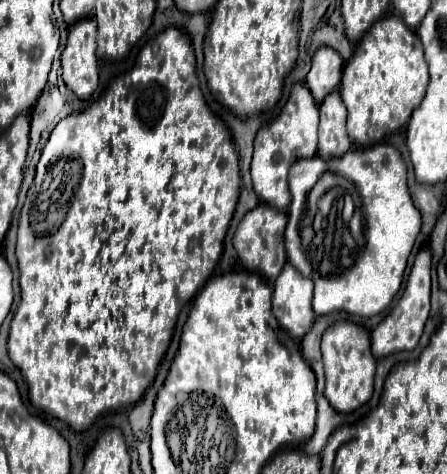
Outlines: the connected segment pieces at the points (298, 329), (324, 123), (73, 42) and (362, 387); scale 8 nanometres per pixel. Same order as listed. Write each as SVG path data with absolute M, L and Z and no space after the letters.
M287 262L279 278L275 280L273 316L277 318L279 326L297 340L303 340L303 336L317 320L311 308L311 296L313 280L301 276L301 272L297 272L293 264Z
M331 92L319 106L321 124L319 124L319 156L323 160L343 156L351 148L347 136L347 108L339 92Z
M93 18L69 26L67 46L61 54L63 82L79 100L87 100L99 84L99 62L95 56L97 28Z
M335 322L321 340L325 366L325 396L337 412L353 412L373 396L375 358L369 348L369 334L353 322Z

